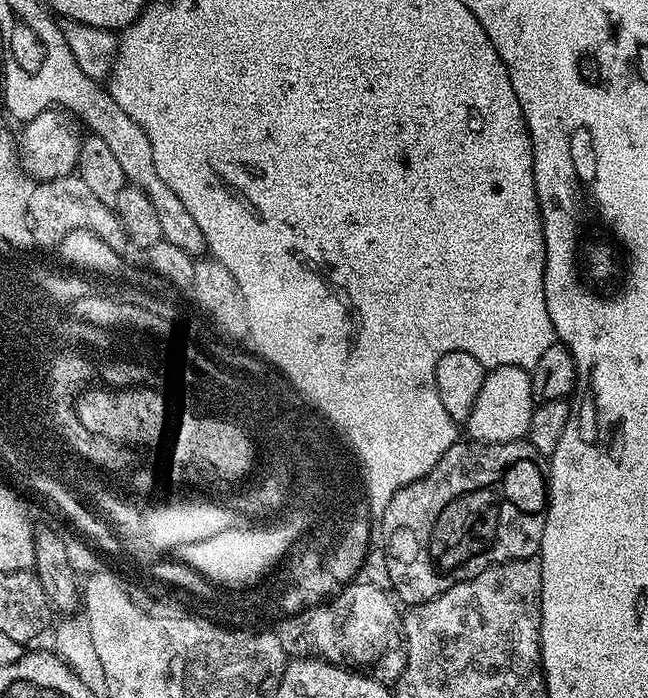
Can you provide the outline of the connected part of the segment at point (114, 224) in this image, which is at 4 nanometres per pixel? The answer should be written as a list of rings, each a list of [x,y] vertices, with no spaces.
[[[24,171],[22,178],[27,178],[27,176],[30,184],[42,186],[34,190],[32,202],[34,202],[34,210],[40,214],[40,218],[44,218],[44,226],[52,222],[52,226],[56,226],[56,234],[58,234],[58,222],[62,226],[62,232],[73,230],[73,228],[93,232],[108,244],[110,250],[119,254],[126,253],[127,248],[130,248],[128,235],[121,225],[119,216],[109,205],[98,202],[98,197],[86,187],[86,182],[82,182],[80,175],[73,174],[64,177],[64,184],[62,184],[62,177],[56,177],[53,180],[37,180]]]

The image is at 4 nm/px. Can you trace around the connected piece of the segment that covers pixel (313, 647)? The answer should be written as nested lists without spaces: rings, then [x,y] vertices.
[[[358,583],[348,584],[327,602],[315,605],[305,616],[299,614],[279,621],[282,650],[288,658],[323,658],[330,664],[367,674],[373,680],[394,682],[406,666],[401,609],[396,609],[397,601],[378,585]]]

